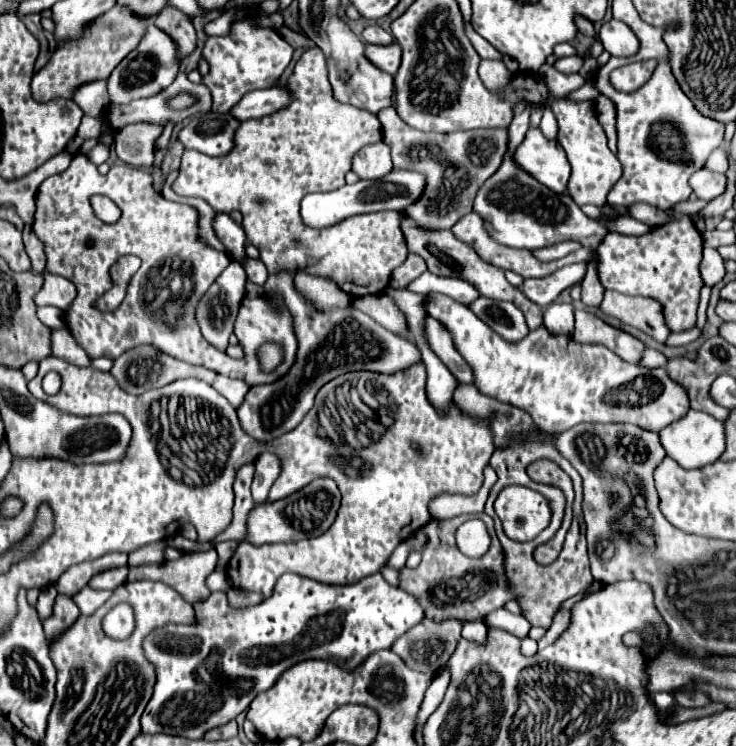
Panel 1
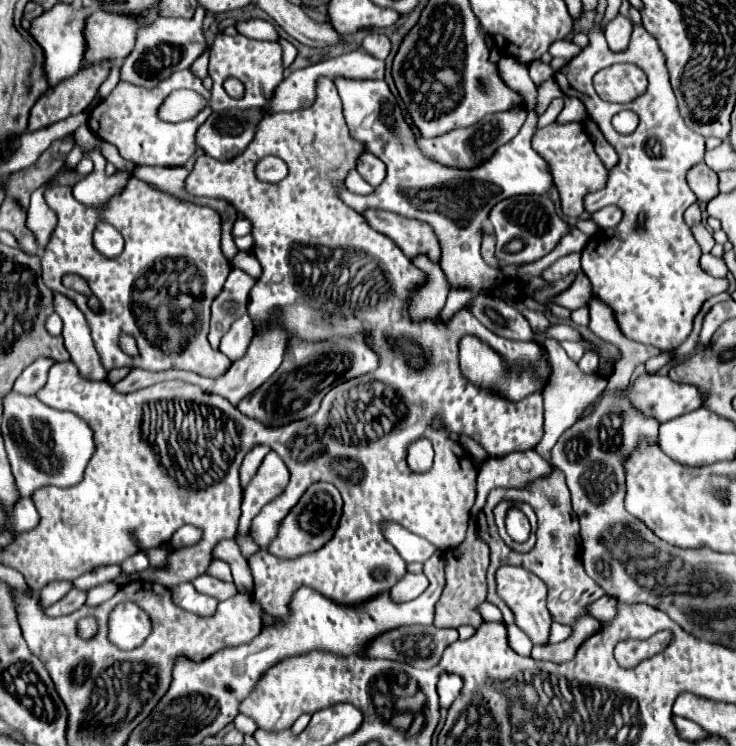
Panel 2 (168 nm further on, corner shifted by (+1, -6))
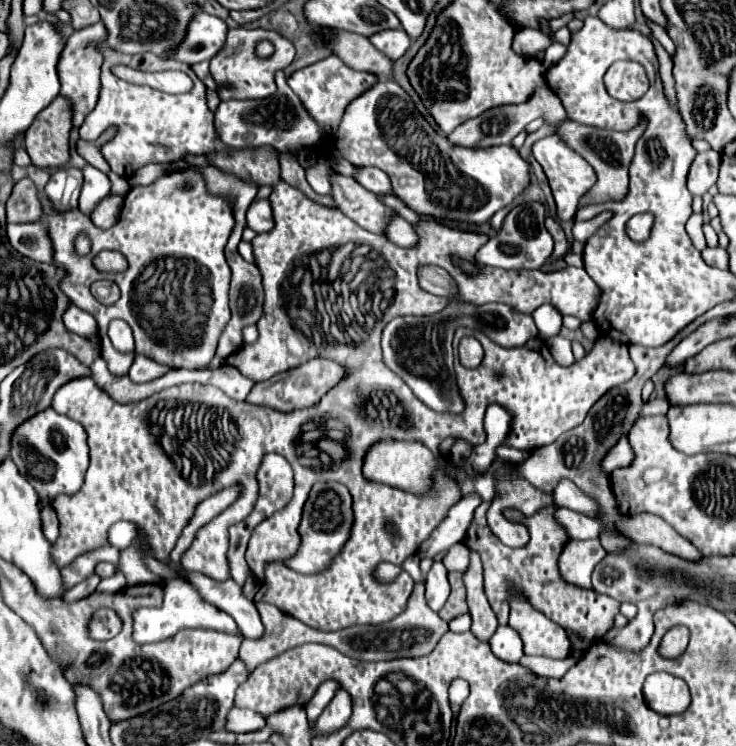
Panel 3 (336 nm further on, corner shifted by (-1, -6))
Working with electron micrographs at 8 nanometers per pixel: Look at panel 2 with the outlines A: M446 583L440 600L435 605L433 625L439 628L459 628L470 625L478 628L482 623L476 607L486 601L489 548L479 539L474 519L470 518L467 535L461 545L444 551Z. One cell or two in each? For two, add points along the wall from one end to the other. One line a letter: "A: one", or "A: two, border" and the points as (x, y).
A: one

